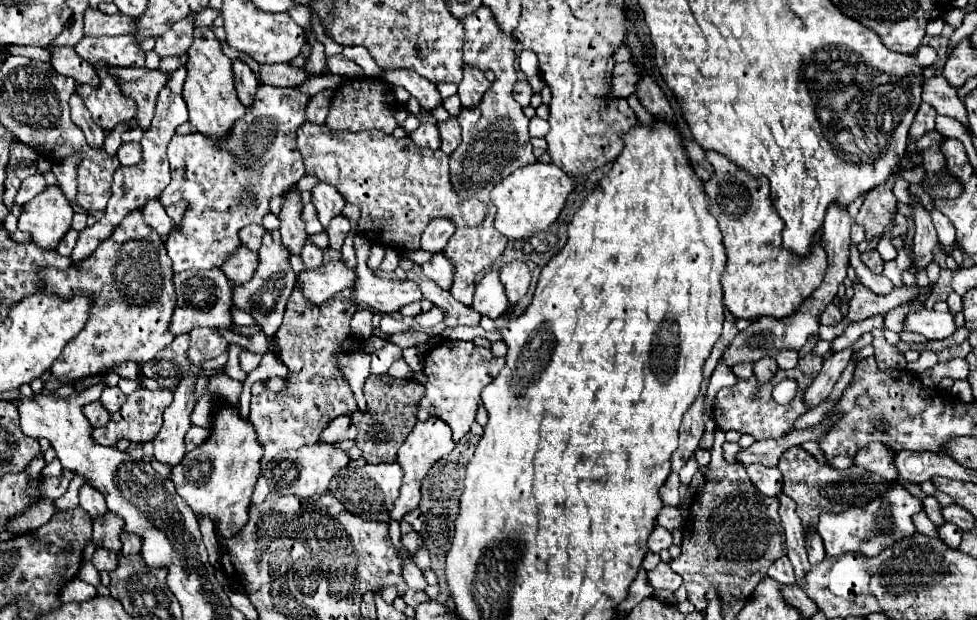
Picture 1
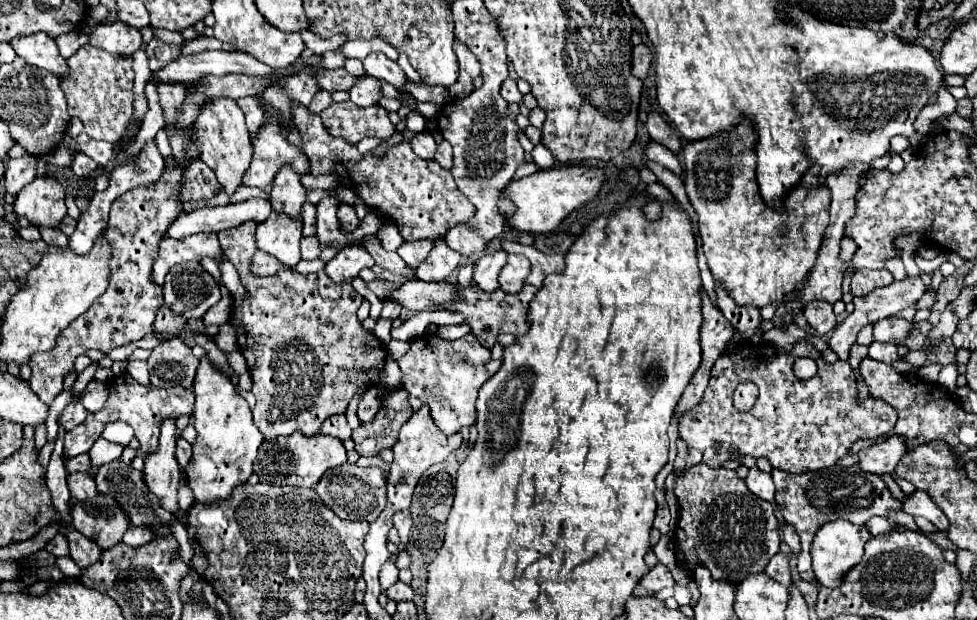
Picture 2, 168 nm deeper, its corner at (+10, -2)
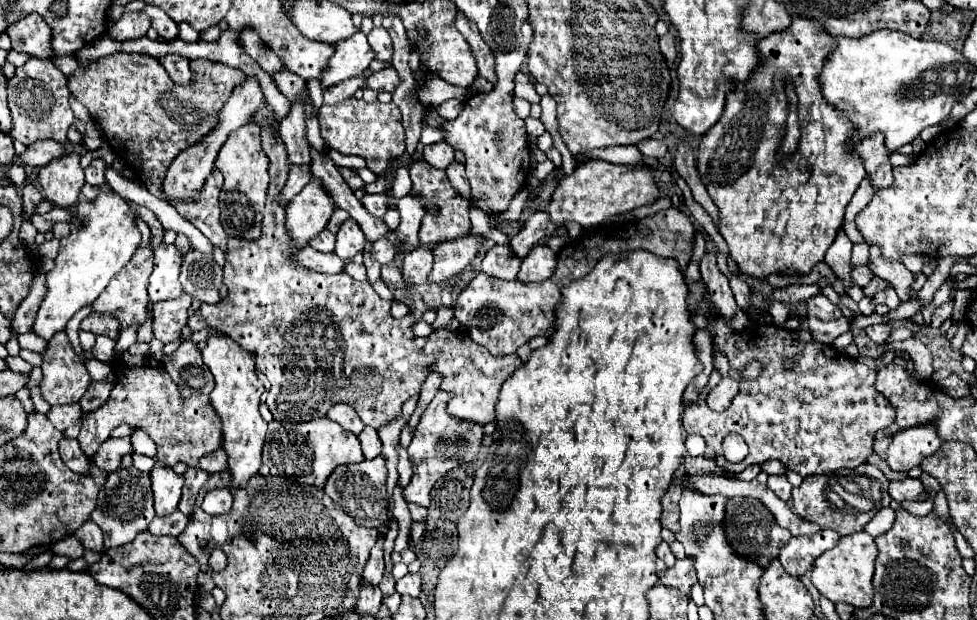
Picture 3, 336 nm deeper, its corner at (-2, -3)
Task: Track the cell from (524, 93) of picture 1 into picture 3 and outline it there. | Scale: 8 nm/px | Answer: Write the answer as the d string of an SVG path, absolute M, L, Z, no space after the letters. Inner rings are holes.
M517 73L517 75L515 75L515 89L513 89L513 93L515 93L517 97L527 99L529 103L539 103L539 101L541 101L539 93L535 91L535 85L533 85L531 77L525 75L525 73Z

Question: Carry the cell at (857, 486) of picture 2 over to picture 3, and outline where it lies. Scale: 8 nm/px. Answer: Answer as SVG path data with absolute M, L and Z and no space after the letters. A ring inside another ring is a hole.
M861 465L857 467L857 483L863 485L859 495L847 493L841 485L837 485L835 475L811 475L803 481L801 487L793 489L793 513L797 513L799 517L817 523L821 529L833 529L839 535L853 535L857 531L861 531L881 507L887 507L891 503L889 497L889 479L885 479L885 475L879 471L869 469L869 465Z

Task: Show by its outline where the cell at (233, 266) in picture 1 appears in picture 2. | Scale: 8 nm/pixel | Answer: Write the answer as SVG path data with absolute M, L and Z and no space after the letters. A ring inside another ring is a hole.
M257 250L255 256L253 256L253 262L249 266L253 270L253 274L261 274L261 276L269 276L269 274L275 274L279 270L285 270L285 266L281 266L281 262L277 262L273 256Z

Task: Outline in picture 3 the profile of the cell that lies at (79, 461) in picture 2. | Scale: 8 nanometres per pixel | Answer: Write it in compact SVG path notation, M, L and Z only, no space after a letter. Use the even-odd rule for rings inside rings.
M121 437L121 439L107 439L99 451L95 453L93 461L105 469L107 473L111 473L113 469L117 469L121 465L121 457L131 453L131 437Z

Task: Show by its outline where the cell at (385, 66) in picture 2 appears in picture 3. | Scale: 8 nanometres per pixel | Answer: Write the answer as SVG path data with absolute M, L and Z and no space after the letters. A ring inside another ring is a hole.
M373 27L371 33L367 35L367 39L369 39L369 45L373 47L373 51L377 53L377 59L391 61L393 45L391 45L391 37L385 27Z

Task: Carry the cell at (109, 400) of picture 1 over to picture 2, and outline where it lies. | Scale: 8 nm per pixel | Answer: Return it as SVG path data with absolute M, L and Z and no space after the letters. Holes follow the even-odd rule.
M91 380L79 402L89 412L97 412L107 402L107 398L109 398L109 384L107 382L99 382L99 380Z

